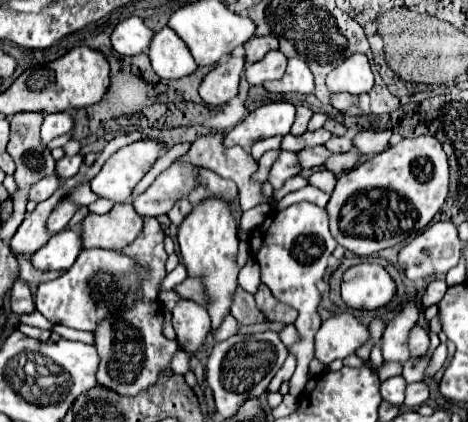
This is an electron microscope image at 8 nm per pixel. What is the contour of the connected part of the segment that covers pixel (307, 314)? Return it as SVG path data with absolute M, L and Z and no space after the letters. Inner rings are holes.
M307 201L273 211L273 217L267 217L257 229L251 231L249 247L253 259L261 265L261 281L271 289L275 299L299 311L295 327L301 335L301 341L289 347L289 351L297 357L297 369L291 377L289 393L297 397L305 389L309 363L315 357L313 337L321 325L321 319L317 315L317 305L321 301L317 281L325 273L327 257L337 247L337 241L329 231L329 213L327 209L321 209Z

